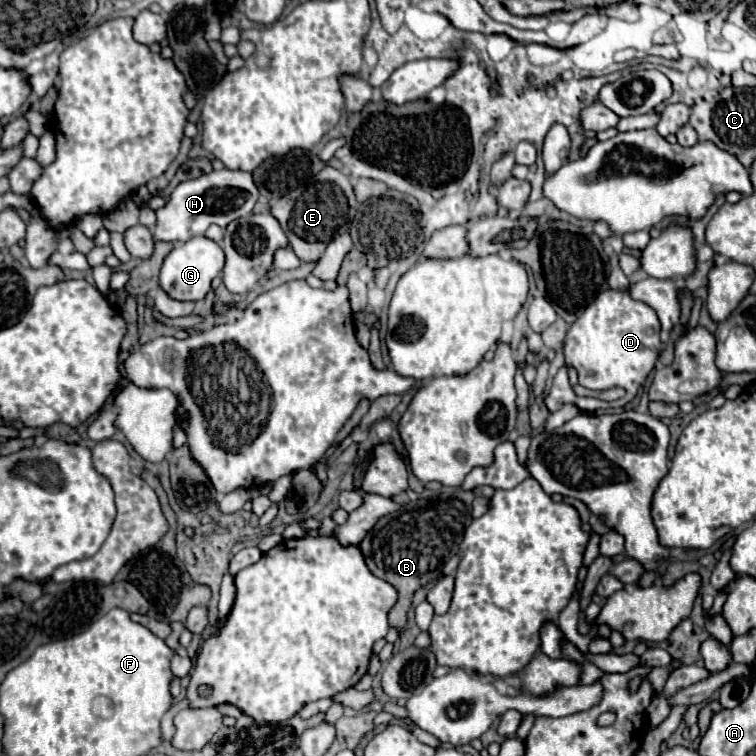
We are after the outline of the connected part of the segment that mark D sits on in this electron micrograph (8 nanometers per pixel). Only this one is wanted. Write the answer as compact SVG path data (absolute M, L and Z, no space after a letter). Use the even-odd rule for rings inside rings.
M607 289L607 291L599 293L587 305L583 315L571 325L571 329L565 337L563 355L565 355L567 365L557 371L553 385L551 385L551 393L545 399L549 411L553 413L553 411L561 409L561 405L565 405L565 403L573 403L589 413L593 413L601 407L615 405L615 403L591 399L591 397L577 397L575 393L571 393L569 375L567 375L569 367L577 369L579 383L587 389L603 391L603 389L611 389L611 387L623 387L627 393L623 399L619 399L619 407L629 403L637 395L639 385L647 379L647 375L651 373L651 369L657 363L659 349L661 349L659 331L661 331L661 325L659 325L655 311L649 305L645 305L643 301L633 299L629 295L629 291ZM591 371L597 373L599 377L585 377Z

